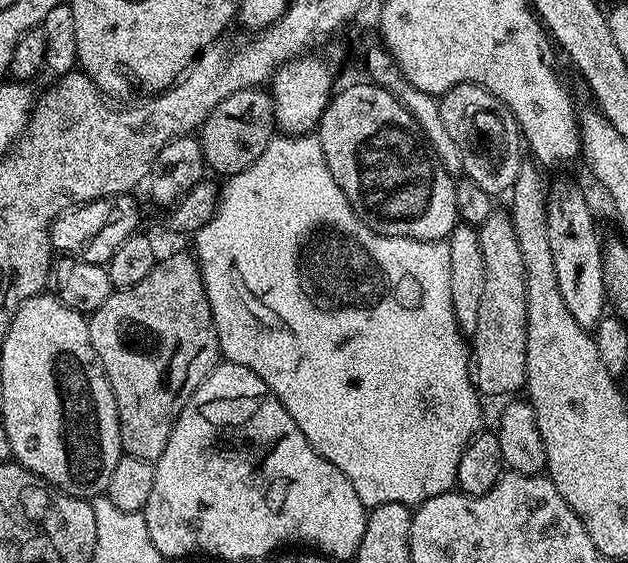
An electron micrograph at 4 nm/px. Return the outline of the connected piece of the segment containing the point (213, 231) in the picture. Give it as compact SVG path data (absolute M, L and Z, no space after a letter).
M317 138L279 139L271 139L261 158L257 158L249 170L230 177L222 185L219 207L215 209L213 218L193 236L193 255L199 261L205 282L222 359L253 370L253 374L265 382L268 392L278 398L281 406L285 406L313 450L333 462L333 466L349 478L364 508L380 508L382 504L421 505L429 498L437 498L456 487L461 454L475 433L480 431L482 424L479 423L483 420L483 408L479 405L481 396L469 375L469 344L453 314L449 290L449 246L442 240L414 240L375 232L353 210L341 186L333 182L333 174L329 174L325 154Z

